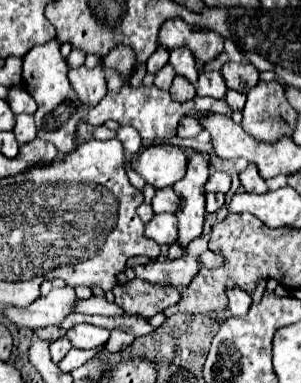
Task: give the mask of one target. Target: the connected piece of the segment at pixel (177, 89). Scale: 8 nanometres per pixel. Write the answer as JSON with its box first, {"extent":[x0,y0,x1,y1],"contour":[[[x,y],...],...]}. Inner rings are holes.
{"extent":[169,75,195,101],"contour":[[[177,75],[177,77],[173,79],[173,85],[171,85],[169,93],[171,93],[173,99],[177,99],[177,101],[189,101],[189,99],[195,97],[195,87],[193,87],[185,77]]]}

